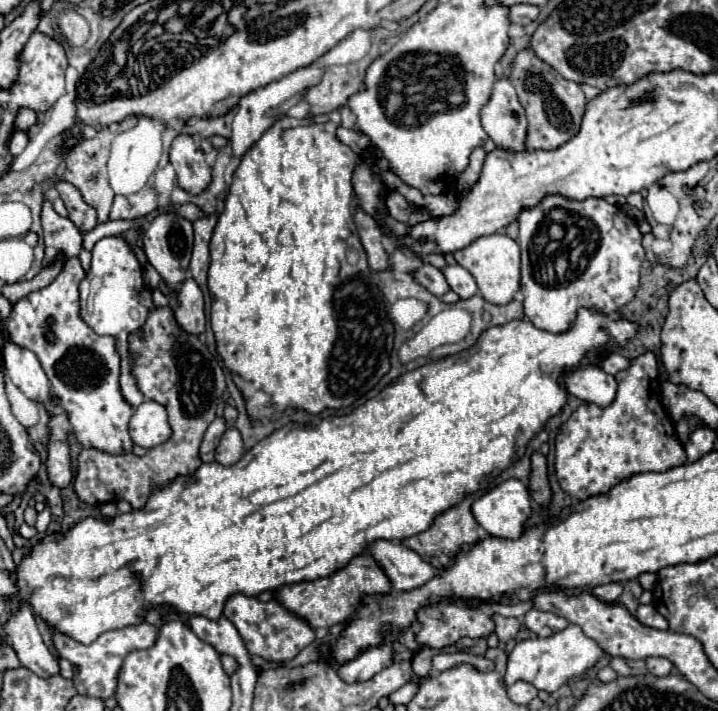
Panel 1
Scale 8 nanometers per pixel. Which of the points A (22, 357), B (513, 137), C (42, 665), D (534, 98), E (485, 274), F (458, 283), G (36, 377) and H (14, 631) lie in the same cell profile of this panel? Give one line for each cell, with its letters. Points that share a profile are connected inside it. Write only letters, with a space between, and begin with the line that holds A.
A G
B
C H
D
E
F

